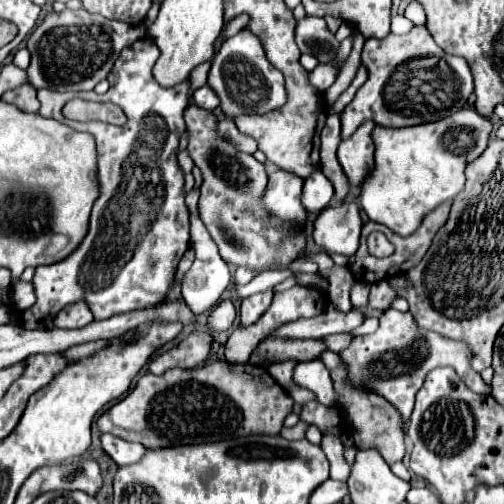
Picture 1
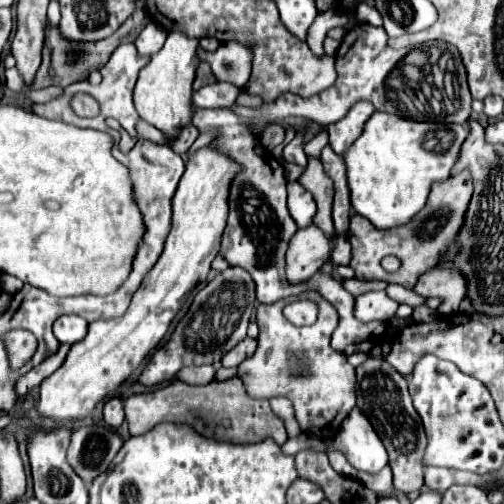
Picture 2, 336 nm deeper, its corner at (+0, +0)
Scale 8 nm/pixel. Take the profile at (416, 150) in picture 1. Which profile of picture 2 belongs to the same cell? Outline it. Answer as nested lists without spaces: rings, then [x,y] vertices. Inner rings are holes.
[[[375,111],[357,143],[343,153],[353,209],[381,229],[407,223],[425,205],[431,183],[449,177],[467,133],[467,125],[419,123]]]

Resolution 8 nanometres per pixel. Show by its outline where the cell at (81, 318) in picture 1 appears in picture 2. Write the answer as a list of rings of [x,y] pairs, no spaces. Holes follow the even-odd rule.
[[[65,315],[53,323],[53,333],[59,343],[77,343],[87,335],[87,321],[83,317]]]

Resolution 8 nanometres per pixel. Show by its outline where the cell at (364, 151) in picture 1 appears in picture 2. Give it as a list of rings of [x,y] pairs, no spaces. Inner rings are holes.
[[[357,101],[341,121],[329,125],[327,131],[329,131],[331,149],[339,155],[347,151],[347,147],[353,145],[353,141],[361,135],[363,125],[373,115],[373,111],[375,107],[369,101]]]

